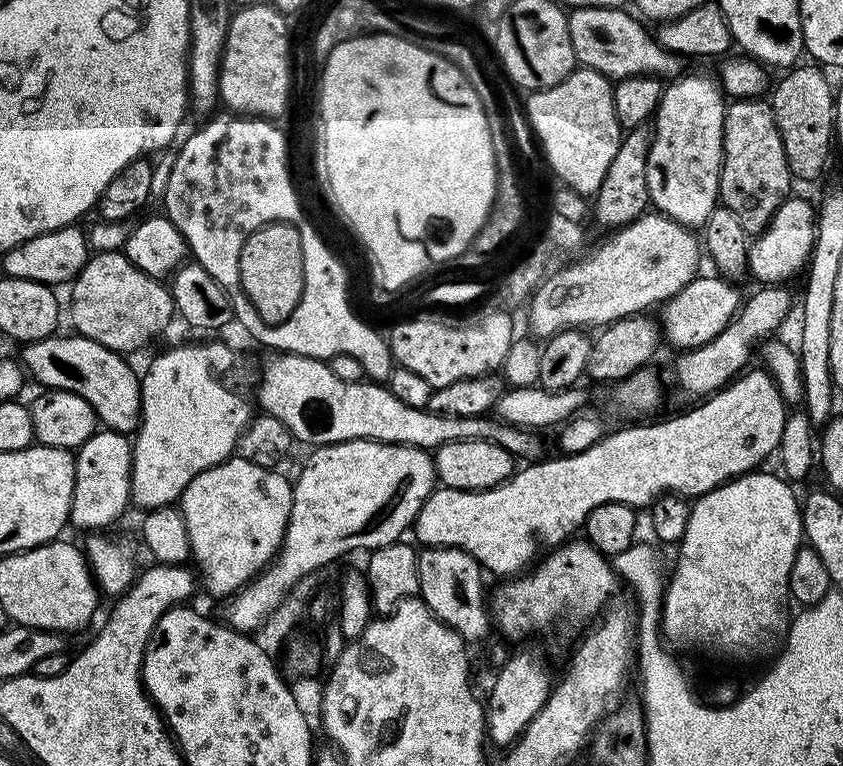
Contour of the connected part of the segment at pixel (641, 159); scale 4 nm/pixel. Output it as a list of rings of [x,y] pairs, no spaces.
[[[648,124],[627,129],[618,146],[618,154],[614,154],[614,162],[610,162],[610,170],[606,170],[606,178],[602,178],[602,186],[594,193],[594,216],[596,212],[597,222],[605,224],[608,230],[623,228],[649,211],[646,158],[653,135],[653,129]]]

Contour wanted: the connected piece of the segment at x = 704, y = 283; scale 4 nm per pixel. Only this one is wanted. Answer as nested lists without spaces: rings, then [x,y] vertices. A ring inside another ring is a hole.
[[[719,274],[712,276],[697,275],[678,294],[674,294],[664,301],[659,309],[658,323],[662,329],[662,336],[676,347],[676,350],[697,348],[722,334],[726,326],[733,320],[742,307],[742,295],[735,288],[731,279],[725,279]]]

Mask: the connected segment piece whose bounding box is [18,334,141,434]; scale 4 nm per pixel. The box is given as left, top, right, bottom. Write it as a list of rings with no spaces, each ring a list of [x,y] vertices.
[[[53,334],[23,345],[19,350],[19,363],[25,373],[32,376],[44,390],[73,392],[86,398],[94,410],[97,421],[109,432],[132,434],[140,422],[141,377],[127,364],[121,353],[110,350],[98,342],[79,334],[60,336]]]

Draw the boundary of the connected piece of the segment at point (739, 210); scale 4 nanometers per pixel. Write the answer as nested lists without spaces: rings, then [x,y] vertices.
[[[760,98],[733,99],[724,109],[724,162],[720,166],[719,203],[734,212],[748,234],[759,234],[770,223],[778,206],[788,199],[793,191],[792,184],[794,177],[788,169],[786,150],[782,150],[782,138],[774,122],[771,103]]]

